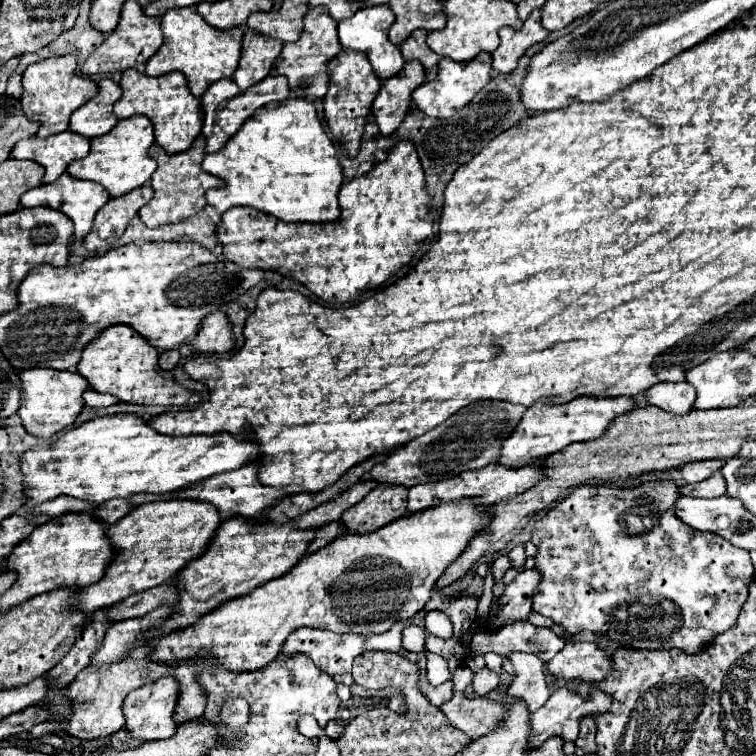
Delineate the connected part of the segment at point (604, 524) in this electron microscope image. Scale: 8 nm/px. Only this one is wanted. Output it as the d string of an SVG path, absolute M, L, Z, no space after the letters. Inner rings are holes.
M649 480L641 486L635 488L615 488L615 486L579 486L573 490L571 496L567 496L563 502L555 504L553 508L547 510L547 514L535 522L533 526L533 536L531 542L537 546L537 556L535 556L535 566L543 574L543 582L537 586L535 596L533 596L533 608L535 612L551 618L555 624L563 626L567 632L577 634L581 630L591 630L591 632L603 632L611 640L617 640L621 644L627 644L629 648L683 648L685 652L699 652L703 644L709 644L717 634L729 630L741 612L741 606L747 598L747 586L755 576L755 568L751 566L749 552L743 552L743 548L735 548L733 544L725 542L721 536L715 536L713 532L699 532L693 530L691 526L683 524L675 516L675 500L679 500L679 486L673 480ZM641 598L665 598L669 604L637 604Z

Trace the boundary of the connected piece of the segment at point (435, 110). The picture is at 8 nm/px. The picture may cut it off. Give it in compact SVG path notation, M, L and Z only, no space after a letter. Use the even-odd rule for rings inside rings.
M481 52L479 56L475 56L469 62L457 62L457 60L451 60L451 58L441 58L439 68L437 68L437 80L421 84L419 88L415 88L415 92L411 96L413 96L415 106L421 112L425 112L427 116L449 118L459 108L463 108L465 104L471 102L471 98L491 80L491 74L493 74L491 54L487 54L487 52Z

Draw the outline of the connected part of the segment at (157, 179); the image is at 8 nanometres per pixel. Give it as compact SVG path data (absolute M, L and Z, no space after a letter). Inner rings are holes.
M199 136L195 140L195 144L191 144L189 150L179 152L179 154L171 154L171 156L167 156L161 146L157 146L157 144L151 146L149 156L157 162L157 172L151 176L151 188L155 194L153 194L153 200L139 210L139 218L143 220L143 224L147 228L159 228L165 224L175 224L179 220L185 220L185 218L197 214L207 204L205 202L205 190L225 186L225 182L221 178L201 170L201 160L205 158L203 146L205 146L203 136Z

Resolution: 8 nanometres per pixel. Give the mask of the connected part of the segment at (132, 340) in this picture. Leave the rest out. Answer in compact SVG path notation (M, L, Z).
M115 324L95 338L85 350L77 364L79 374L87 378L95 392L113 394L121 402L133 404L177 404L191 406L201 400L199 392L189 392L173 380L171 374L159 368L159 352L139 336L129 324Z

